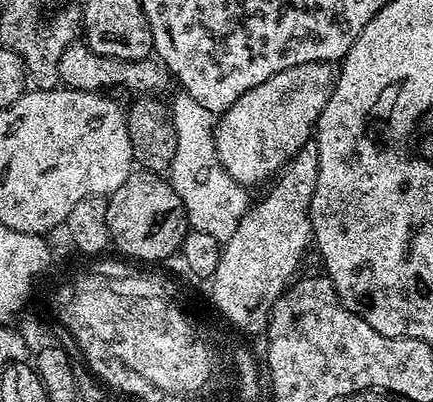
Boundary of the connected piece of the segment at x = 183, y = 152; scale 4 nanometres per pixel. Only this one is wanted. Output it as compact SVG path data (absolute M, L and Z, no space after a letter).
M177 92L171 101L171 113L175 124L175 160L170 164L167 177L170 184L175 188L179 200L183 200L185 214L189 217L189 225L199 232L207 232L209 236L215 236L219 240L227 239L235 228L239 228L239 220L249 211L251 205L250 191L241 183L233 179L223 168L223 164L217 155L217 135L215 133L215 116L203 108L203 104L198 104L191 100L183 92Z

